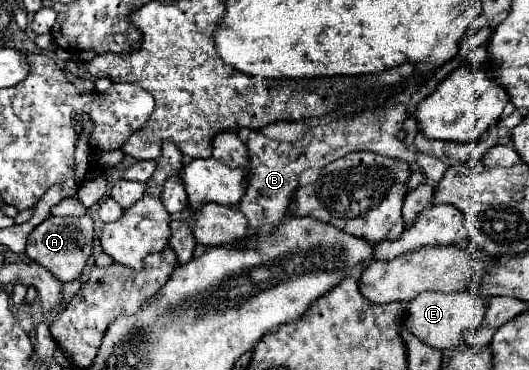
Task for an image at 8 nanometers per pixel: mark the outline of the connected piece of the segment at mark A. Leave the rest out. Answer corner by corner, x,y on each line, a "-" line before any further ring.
89,212
81,218
57,218
57,216
49,216
45,222
41,222
27,240
27,248
25,254
35,260
41,262
41,266
45,266
47,270
51,270
61,282
69,282
81,276
85,260
89,258
93,248
93,218
89,216

